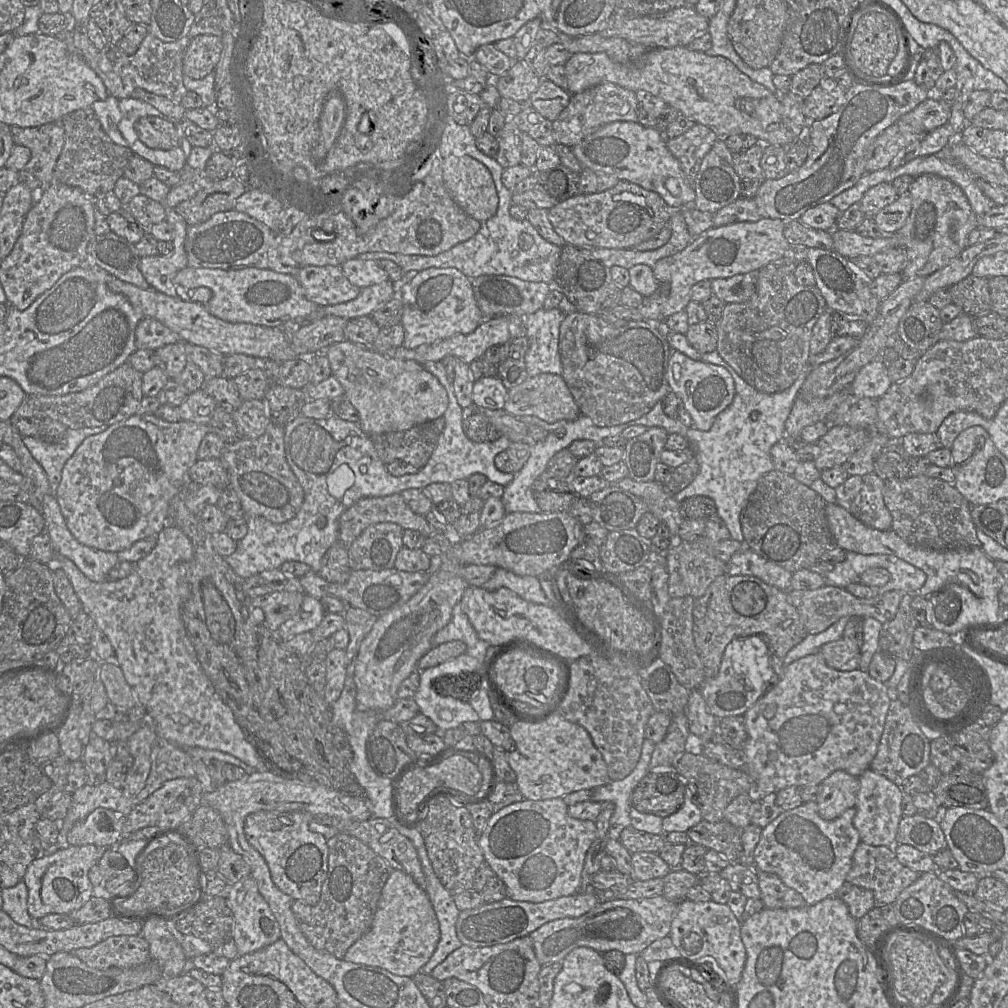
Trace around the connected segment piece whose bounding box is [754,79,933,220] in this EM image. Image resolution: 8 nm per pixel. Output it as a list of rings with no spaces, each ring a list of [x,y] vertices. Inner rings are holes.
[[[914,79],[891,87],[874,87],[854,83],[846,90],[844,104],[838,111],[822,120],[807,119],[809,152],[805,163],[796,171],[780,179],[762,181],[754,200],[761,217],[781,220],[798,220],[807,210],[829,202],[841,192],[854,186],[866,173],[865,155],[875,138],[899,118],[913,110],[921,102],[933,95],[932,91],[918,85]]]

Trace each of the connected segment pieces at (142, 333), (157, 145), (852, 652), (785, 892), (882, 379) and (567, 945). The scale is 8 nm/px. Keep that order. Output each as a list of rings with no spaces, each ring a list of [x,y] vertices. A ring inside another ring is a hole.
[[[142,318],[136,327],[137,349],[156,350],[178,342],[182,342],[179,336],[154,318]]]
[[[146,116],[134,124],[139,140],[151,149],[171,150],[180,147],[176,125],[168,119]]]
[[[843,637],[826,643],[820,650],[826,664],[839,671],[852,671],[859,669],[861,648]]]
[[[755,864],[754,869],[759,882],[760,899],[765,908],[789,909],[807,906],[803,897],[786,886],[777,875],[758,870]]]
[[[878,359],[860,369],[850,385],[850,392],[861,398],[879,399],[892,384],[888,366]]]
[[[662,895],[643,899],[615,899],[600,902],[578,918],[562,918],[547,922],[529,937],[540,964],[562,962],[575,948],[589,947],[600,953],[616,950],[623,954],[640,954],[652,942],[669,936],[677,903]]]

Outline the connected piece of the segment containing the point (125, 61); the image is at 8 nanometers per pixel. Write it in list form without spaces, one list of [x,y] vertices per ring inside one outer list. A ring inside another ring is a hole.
[[[148,33],[138,50],[132,55],[118,54],[114,61],[114,71],[121,79],[121,90],[117,99],[129,98],[136,88],[157,94],[181,104],[187,89],[183,84],[182,61],[191,38],[187,35],[175,42],[163,42]]]

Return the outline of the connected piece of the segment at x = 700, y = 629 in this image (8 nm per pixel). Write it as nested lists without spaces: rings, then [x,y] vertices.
[[[724,574],[716,578],[704,595],[695,599],[693,636],[706,679],[717,676],[726,646],[735,638],[761,636],[781,660],[808,633],[787,592],[754,576]]]

